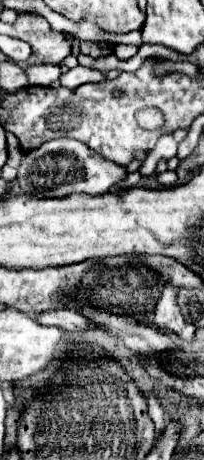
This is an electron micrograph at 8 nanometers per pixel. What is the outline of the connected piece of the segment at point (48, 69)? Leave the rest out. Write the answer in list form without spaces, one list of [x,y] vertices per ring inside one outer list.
[[[39,64],[39,66],[27,66],[25,74],[29,78],[31,86],[49,86],[61,76],[59,64]]]

